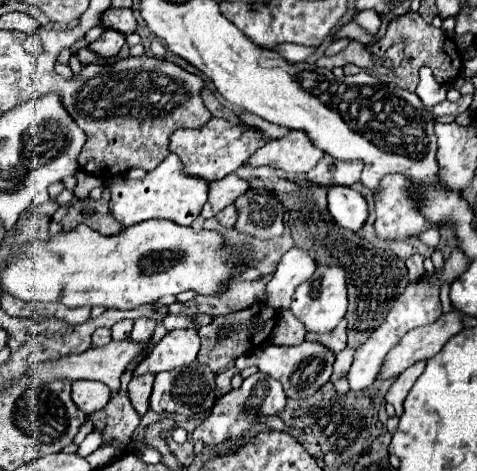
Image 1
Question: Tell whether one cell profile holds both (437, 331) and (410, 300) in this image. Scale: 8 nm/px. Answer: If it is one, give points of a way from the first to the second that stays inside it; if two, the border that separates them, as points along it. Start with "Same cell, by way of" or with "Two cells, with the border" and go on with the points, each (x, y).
Two cells, with the border (380, 378), (379, 375), (388, 352), (409, 331), (424, 327), (426, 324), (431, 324), (443, 314)

